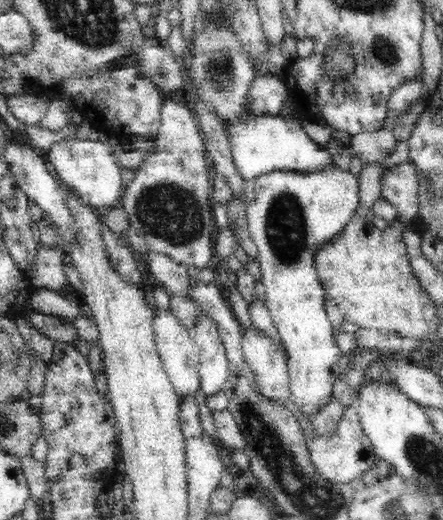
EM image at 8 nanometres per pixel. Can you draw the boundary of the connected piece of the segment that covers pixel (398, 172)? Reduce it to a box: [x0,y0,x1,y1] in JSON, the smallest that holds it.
[381,160,419,225]

